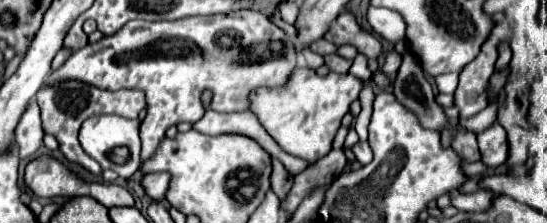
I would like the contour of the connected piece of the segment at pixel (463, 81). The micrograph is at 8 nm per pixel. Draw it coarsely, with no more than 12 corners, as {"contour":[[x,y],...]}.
{"contour":[[509,22],[493,28],[479,58],[459,74],[455,106],[471,118],[487,106],[487,84]]}

